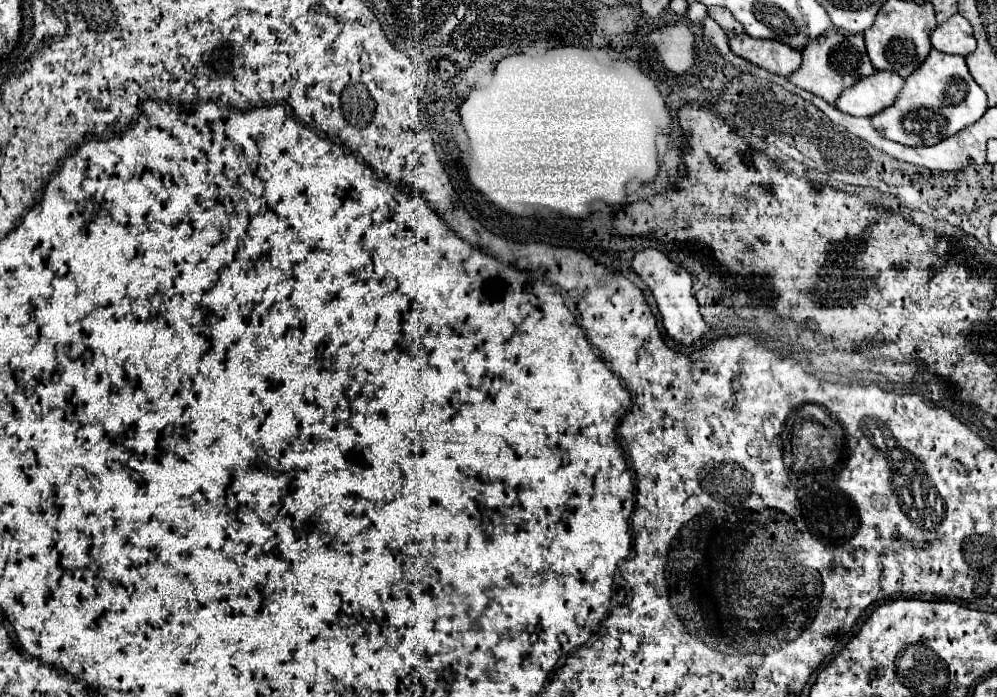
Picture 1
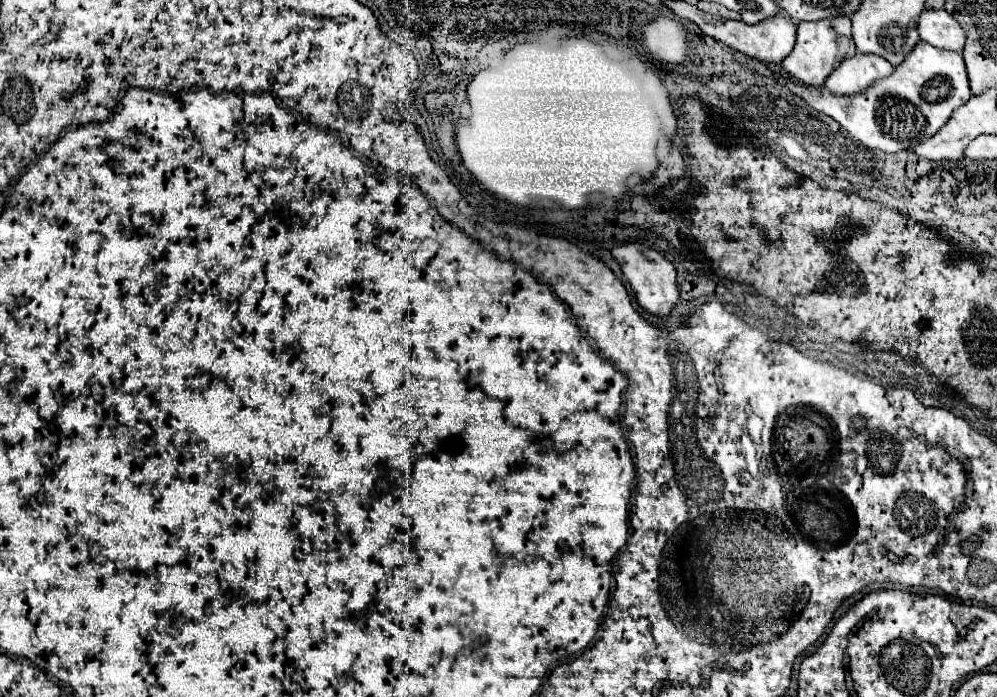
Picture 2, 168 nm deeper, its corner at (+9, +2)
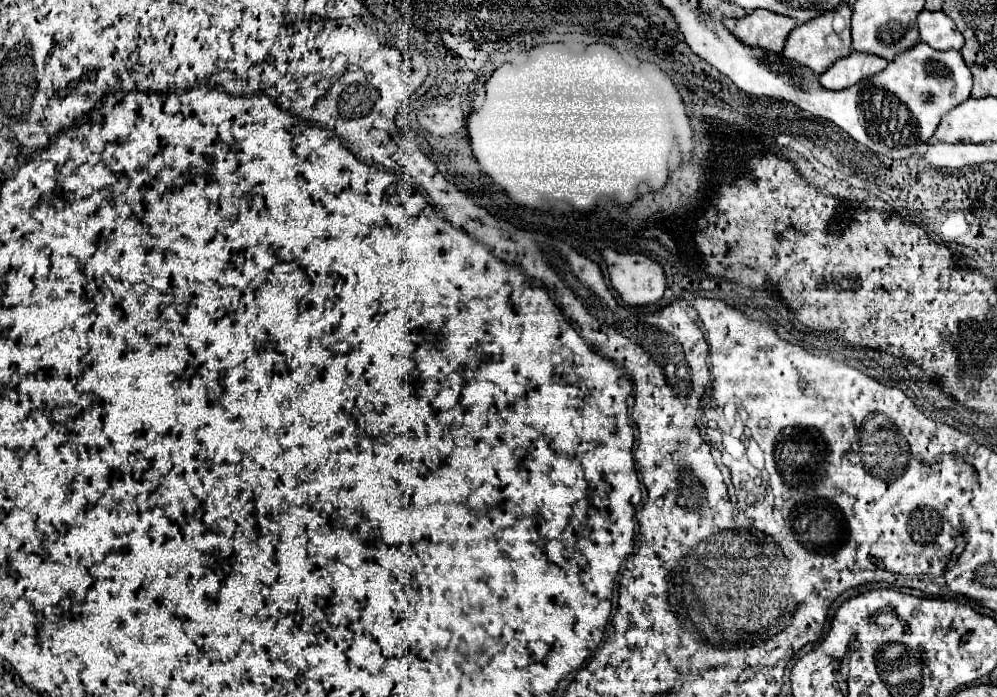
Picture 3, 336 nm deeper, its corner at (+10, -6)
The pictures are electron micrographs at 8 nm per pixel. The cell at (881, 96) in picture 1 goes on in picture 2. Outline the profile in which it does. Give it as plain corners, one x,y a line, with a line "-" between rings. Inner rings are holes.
855,54
853,58
843,60
843,64
831,72
831,76
825,82
825,88
831,94
855,94
863,92
863,88
869,88
869,84
875,84
875,80
881,80
883,76
889,76
893,72
893,66
875,54

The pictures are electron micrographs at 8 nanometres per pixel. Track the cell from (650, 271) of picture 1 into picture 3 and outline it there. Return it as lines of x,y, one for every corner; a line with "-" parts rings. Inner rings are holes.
604,248
602,256
608,264
612,288
630,306
654,304
664,296
666,276
658,262
644,254
620,254

